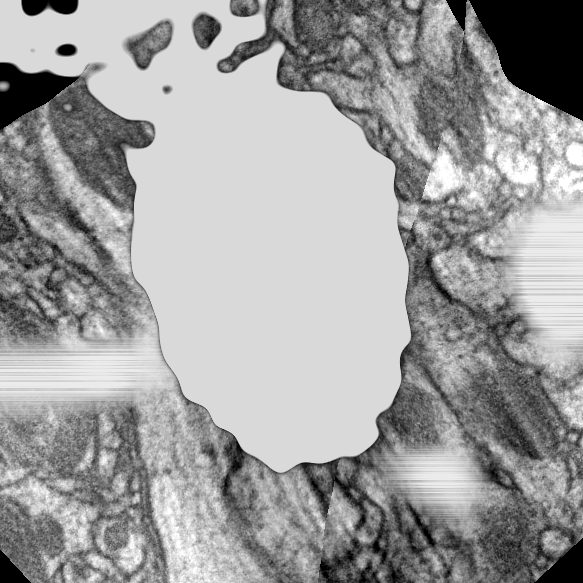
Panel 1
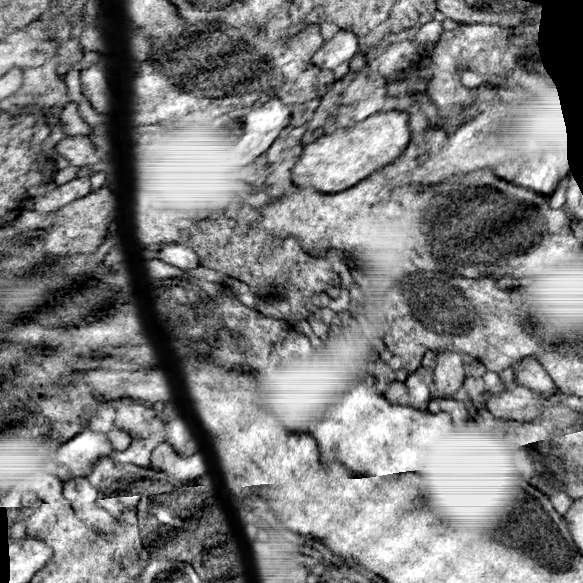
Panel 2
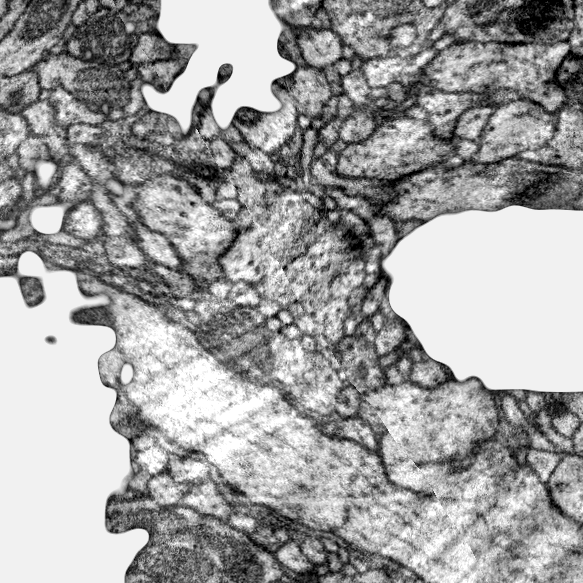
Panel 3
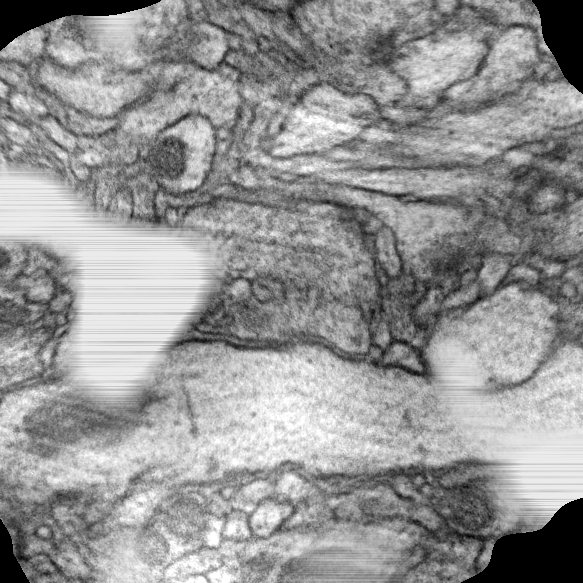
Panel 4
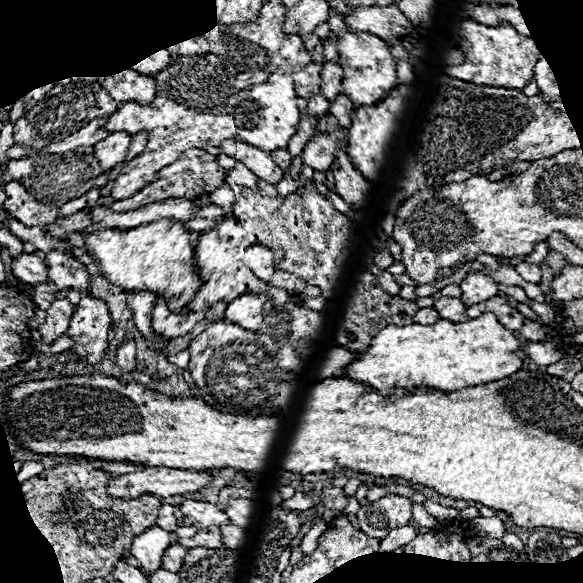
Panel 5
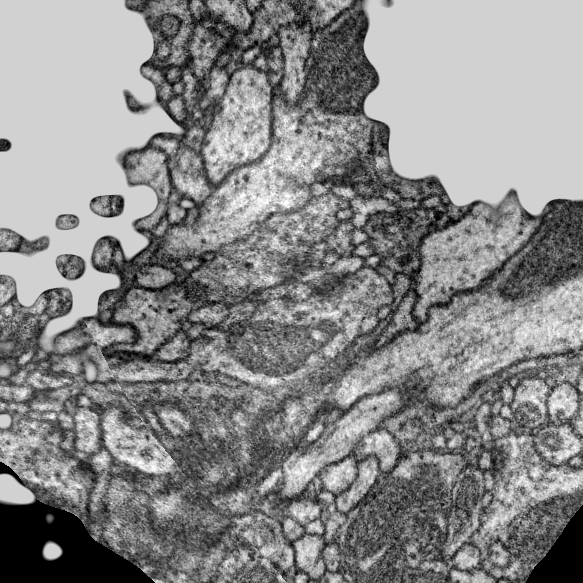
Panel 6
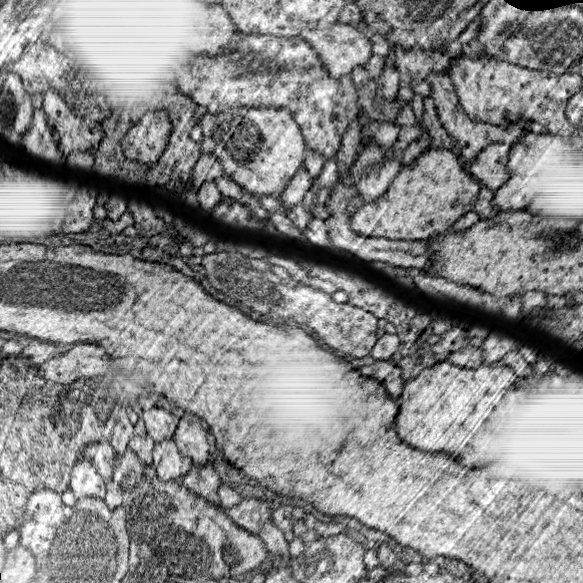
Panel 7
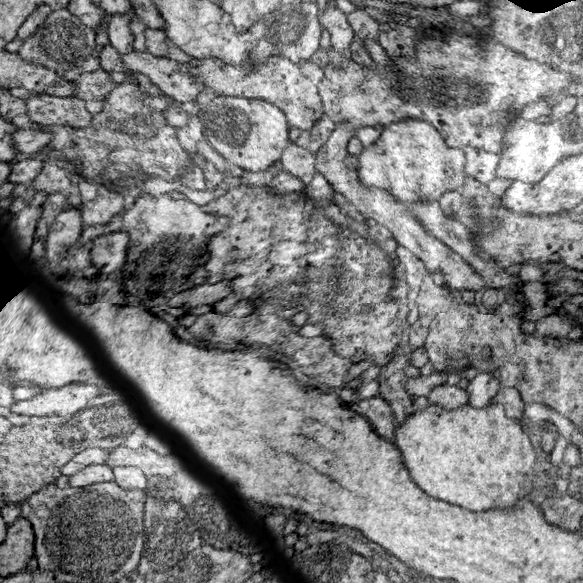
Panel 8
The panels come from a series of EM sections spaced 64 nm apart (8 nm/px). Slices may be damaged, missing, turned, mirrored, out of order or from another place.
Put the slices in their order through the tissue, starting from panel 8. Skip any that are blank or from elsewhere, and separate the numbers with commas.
8, 4, 7, 3, 1, 5, 2, 6

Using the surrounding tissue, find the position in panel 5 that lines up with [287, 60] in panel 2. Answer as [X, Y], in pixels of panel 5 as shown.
[260, 36]

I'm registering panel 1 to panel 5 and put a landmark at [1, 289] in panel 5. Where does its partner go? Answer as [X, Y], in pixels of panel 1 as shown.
[207, 24]

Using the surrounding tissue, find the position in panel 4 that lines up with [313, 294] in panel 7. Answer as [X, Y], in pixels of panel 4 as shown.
[299, 298]

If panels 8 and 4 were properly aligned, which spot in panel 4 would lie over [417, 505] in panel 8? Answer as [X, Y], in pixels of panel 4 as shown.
[492, 407]

